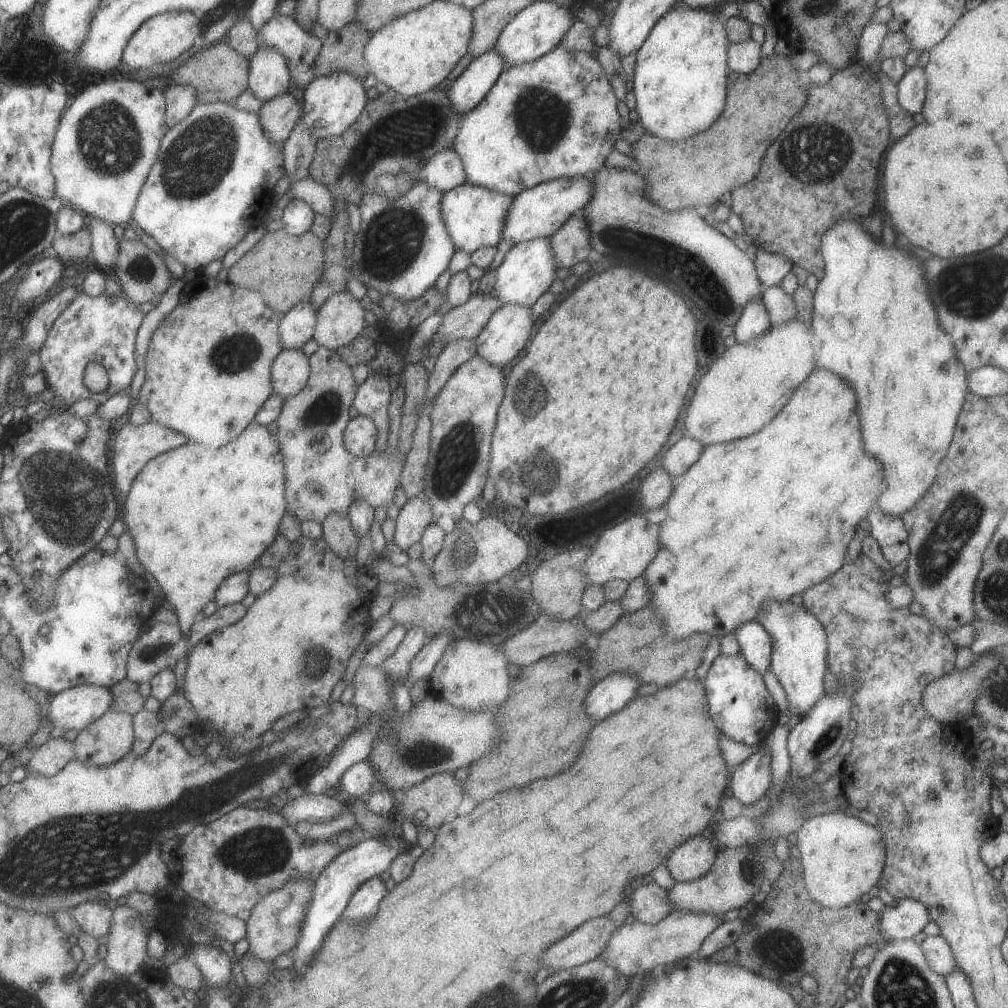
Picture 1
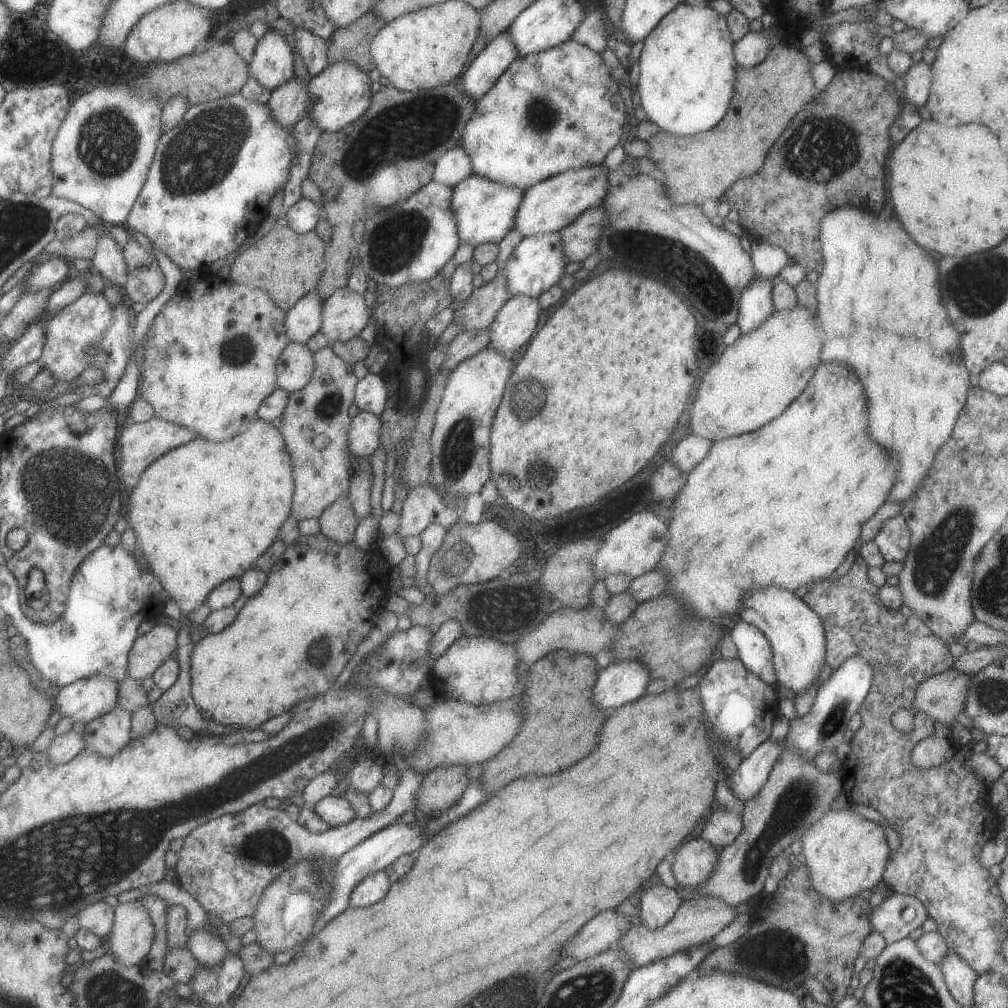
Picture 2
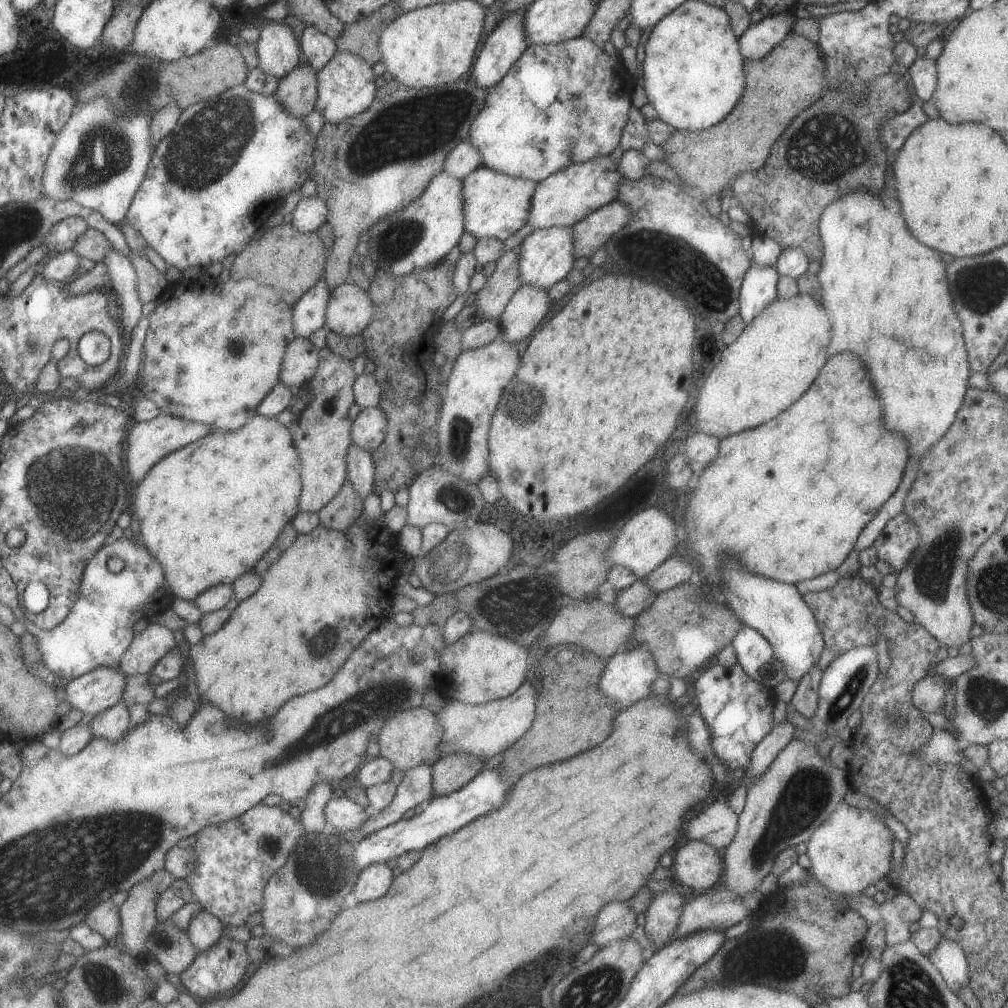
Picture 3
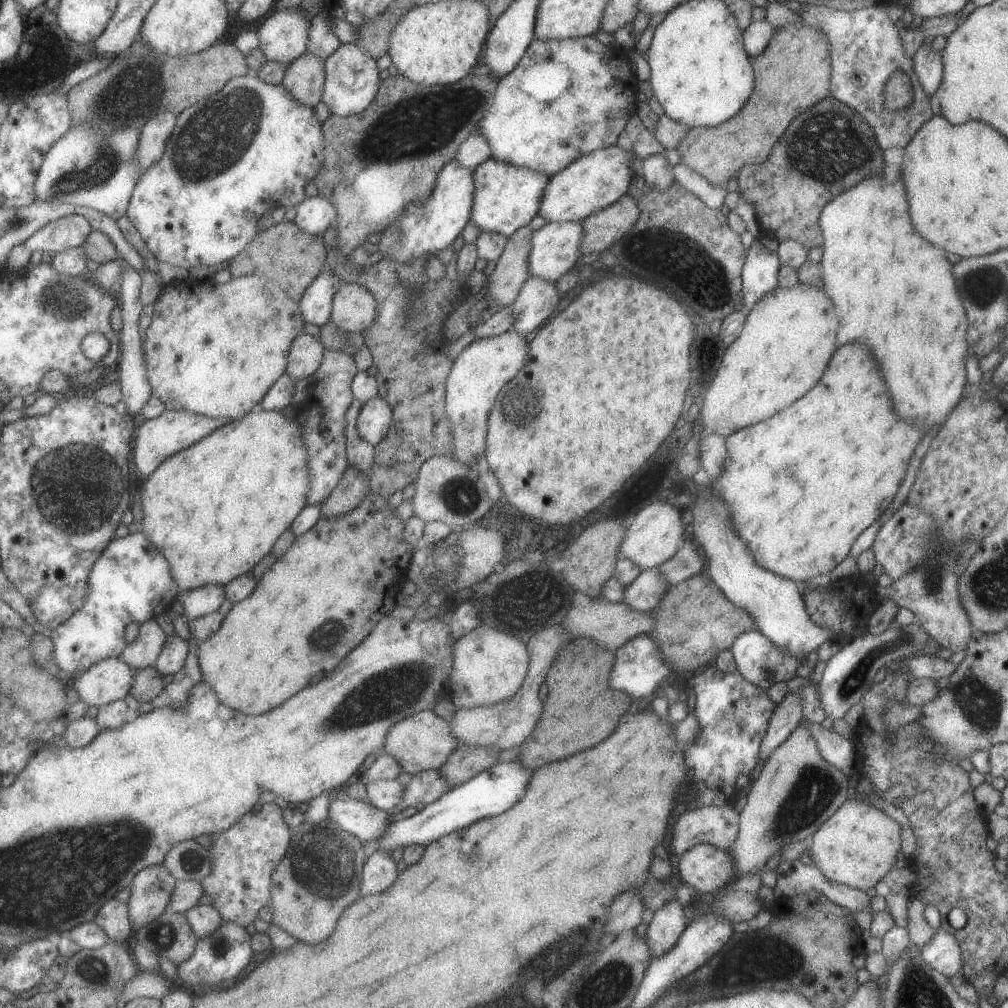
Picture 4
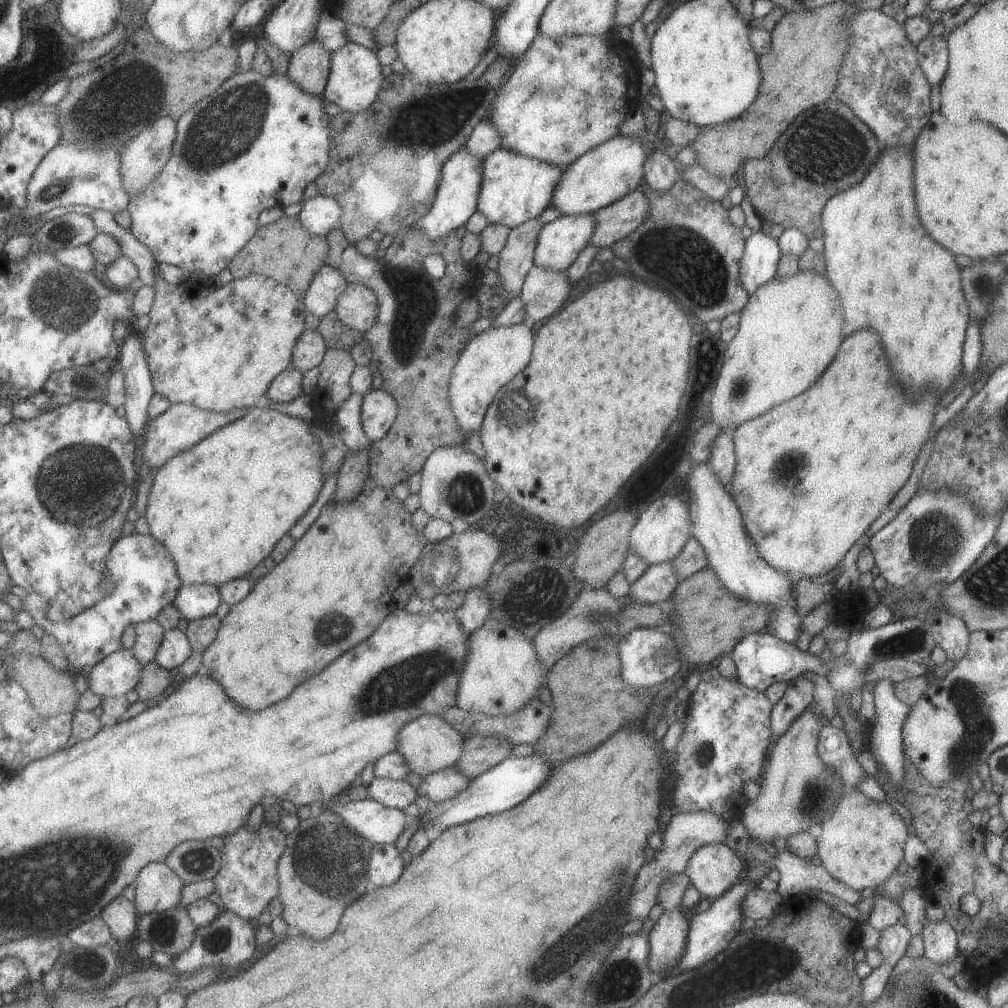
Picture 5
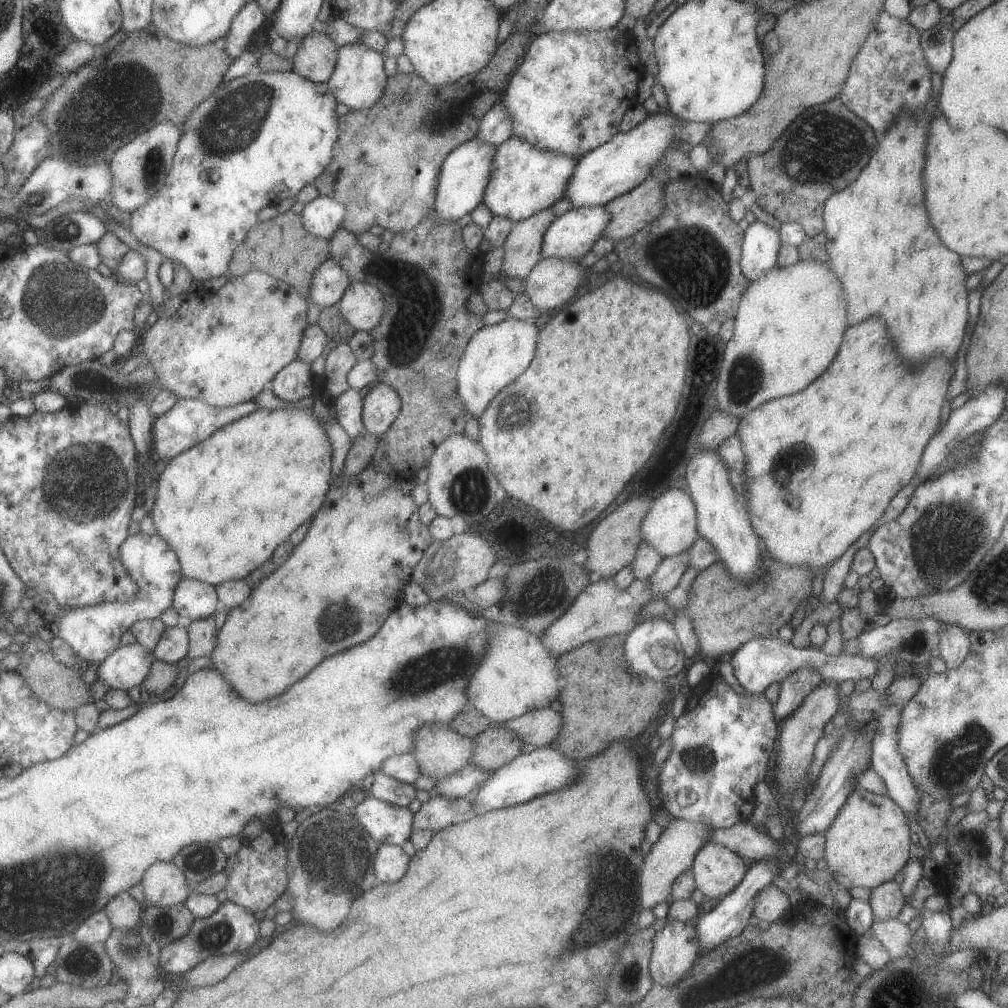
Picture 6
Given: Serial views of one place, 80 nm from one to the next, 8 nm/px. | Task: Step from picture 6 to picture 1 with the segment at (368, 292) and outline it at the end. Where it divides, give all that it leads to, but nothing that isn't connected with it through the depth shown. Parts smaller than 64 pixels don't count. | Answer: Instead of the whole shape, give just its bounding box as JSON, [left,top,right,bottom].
[313,290,365,350]

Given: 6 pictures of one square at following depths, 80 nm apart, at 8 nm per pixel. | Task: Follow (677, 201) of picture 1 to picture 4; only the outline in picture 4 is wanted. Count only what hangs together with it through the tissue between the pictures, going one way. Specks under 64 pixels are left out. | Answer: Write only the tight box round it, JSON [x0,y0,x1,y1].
[676,19,829,187]

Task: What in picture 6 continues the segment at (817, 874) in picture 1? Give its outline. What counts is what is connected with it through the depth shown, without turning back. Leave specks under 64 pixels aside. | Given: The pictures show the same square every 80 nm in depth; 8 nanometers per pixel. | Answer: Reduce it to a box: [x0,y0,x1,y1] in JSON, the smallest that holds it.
[824,787,913,890]

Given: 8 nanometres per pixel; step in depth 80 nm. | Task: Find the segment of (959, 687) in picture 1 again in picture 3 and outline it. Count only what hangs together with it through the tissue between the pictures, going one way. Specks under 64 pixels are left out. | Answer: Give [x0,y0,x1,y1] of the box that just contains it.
[910,676,949,712]

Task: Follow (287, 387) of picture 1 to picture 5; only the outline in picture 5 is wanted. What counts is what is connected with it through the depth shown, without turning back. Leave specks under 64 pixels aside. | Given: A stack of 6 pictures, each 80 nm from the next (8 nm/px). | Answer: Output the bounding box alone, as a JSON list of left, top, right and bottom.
[290,329,325,373]

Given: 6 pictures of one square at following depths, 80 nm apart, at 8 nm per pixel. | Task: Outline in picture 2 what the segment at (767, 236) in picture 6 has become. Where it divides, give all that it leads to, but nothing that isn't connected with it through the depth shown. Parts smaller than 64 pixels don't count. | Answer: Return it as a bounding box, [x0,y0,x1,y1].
[737,277,773,335]

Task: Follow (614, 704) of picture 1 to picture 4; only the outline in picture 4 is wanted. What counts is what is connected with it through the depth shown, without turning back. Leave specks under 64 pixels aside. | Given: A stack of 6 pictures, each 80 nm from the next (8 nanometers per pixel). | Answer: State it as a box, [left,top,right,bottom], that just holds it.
[608,633,675,700]

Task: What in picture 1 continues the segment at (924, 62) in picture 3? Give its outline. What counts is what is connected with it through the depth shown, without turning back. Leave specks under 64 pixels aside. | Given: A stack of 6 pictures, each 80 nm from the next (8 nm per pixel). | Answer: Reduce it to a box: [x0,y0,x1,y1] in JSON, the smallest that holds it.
[895,66,925,116]

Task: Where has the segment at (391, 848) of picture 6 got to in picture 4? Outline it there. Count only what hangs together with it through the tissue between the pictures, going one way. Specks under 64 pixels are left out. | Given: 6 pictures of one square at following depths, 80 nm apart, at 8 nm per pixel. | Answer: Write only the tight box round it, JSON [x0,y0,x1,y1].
[359,851,398,896]

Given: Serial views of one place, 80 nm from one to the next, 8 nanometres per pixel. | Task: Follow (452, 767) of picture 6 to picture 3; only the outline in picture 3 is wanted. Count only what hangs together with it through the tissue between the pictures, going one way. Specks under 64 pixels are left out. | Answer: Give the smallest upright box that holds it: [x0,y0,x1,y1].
[376,706,443,771]

